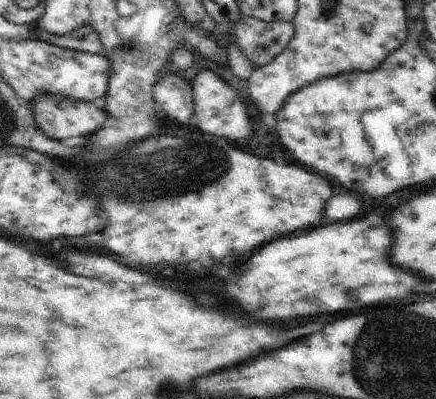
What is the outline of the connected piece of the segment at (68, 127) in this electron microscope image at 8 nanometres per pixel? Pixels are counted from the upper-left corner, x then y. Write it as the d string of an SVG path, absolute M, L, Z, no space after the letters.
M54 94L38 96L27 104L36 126L48 138L68 140L72 136L89 136L108 123L106 112L93 102L78 102Z

